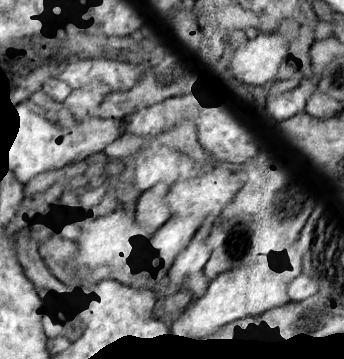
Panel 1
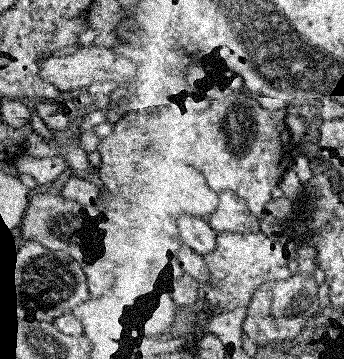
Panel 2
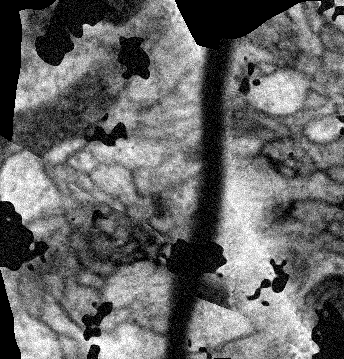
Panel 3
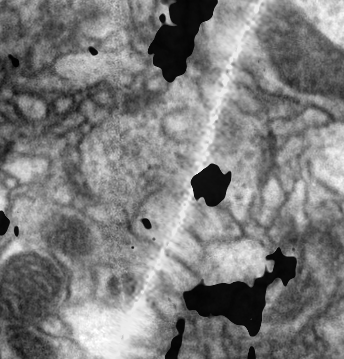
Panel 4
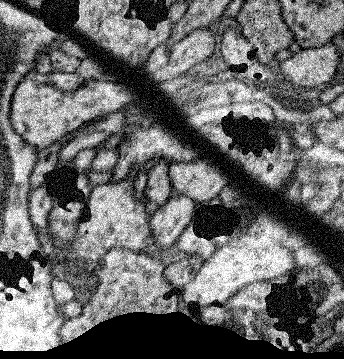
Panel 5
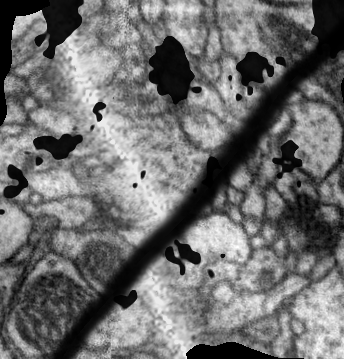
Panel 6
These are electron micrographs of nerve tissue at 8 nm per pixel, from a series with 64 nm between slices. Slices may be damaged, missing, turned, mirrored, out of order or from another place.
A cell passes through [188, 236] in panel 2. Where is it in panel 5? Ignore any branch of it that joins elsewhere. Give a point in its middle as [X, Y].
[169, 221]

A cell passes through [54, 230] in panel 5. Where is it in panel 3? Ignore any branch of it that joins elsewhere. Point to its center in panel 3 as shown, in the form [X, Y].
[80, 304]

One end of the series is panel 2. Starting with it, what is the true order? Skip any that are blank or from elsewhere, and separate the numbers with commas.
2, 4, 6, 3, 1, 5

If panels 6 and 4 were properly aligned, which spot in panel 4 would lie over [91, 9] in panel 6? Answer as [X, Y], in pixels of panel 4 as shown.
[82, 14]

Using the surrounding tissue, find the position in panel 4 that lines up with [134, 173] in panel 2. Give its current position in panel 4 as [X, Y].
[113, 172]

